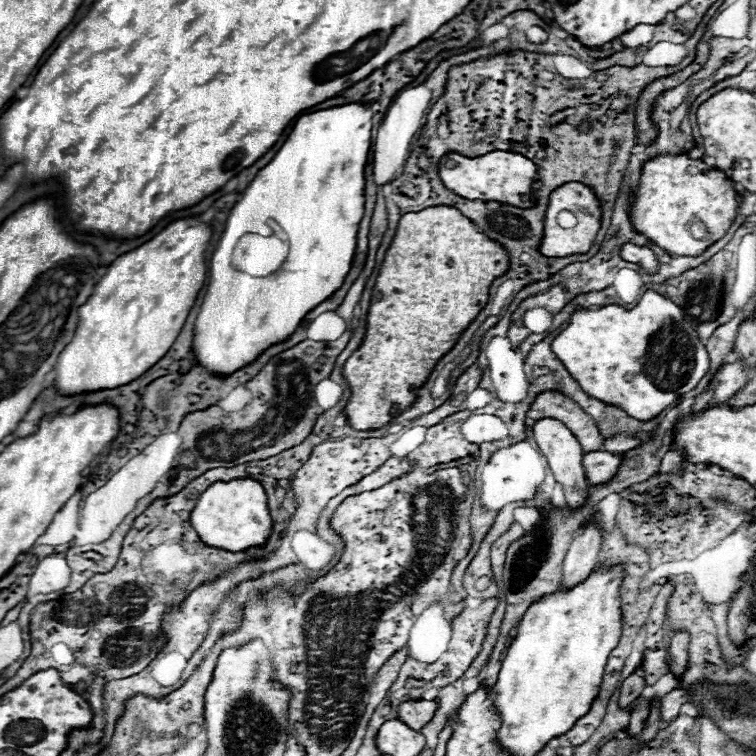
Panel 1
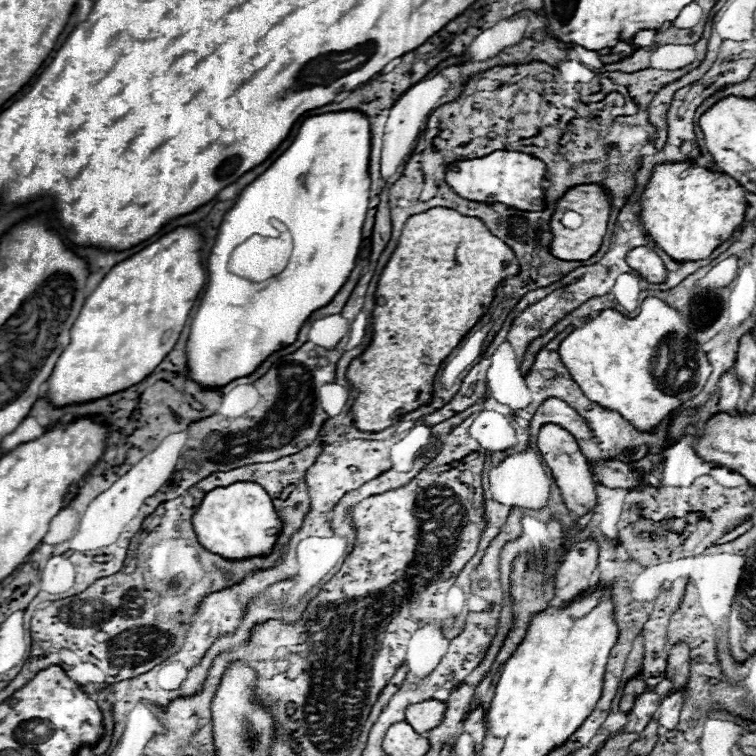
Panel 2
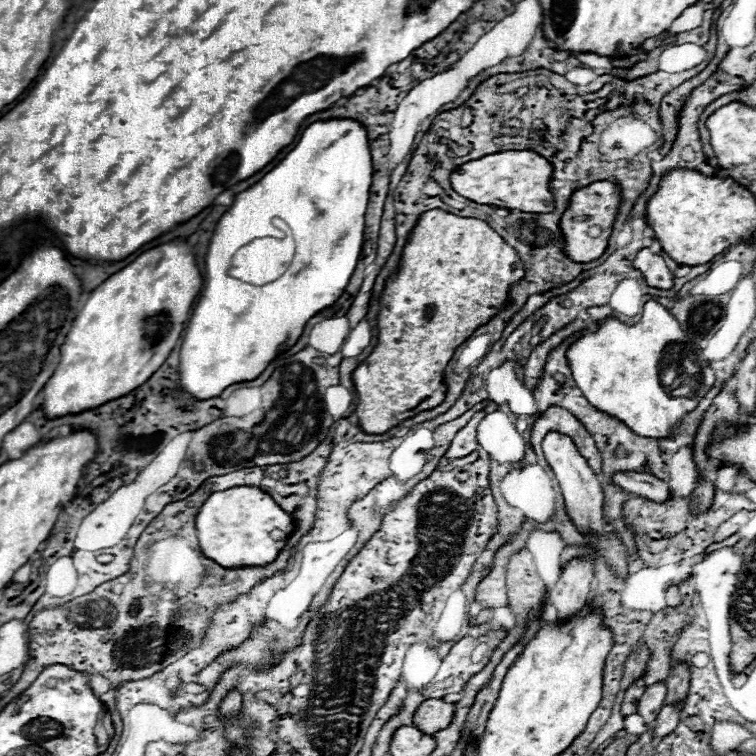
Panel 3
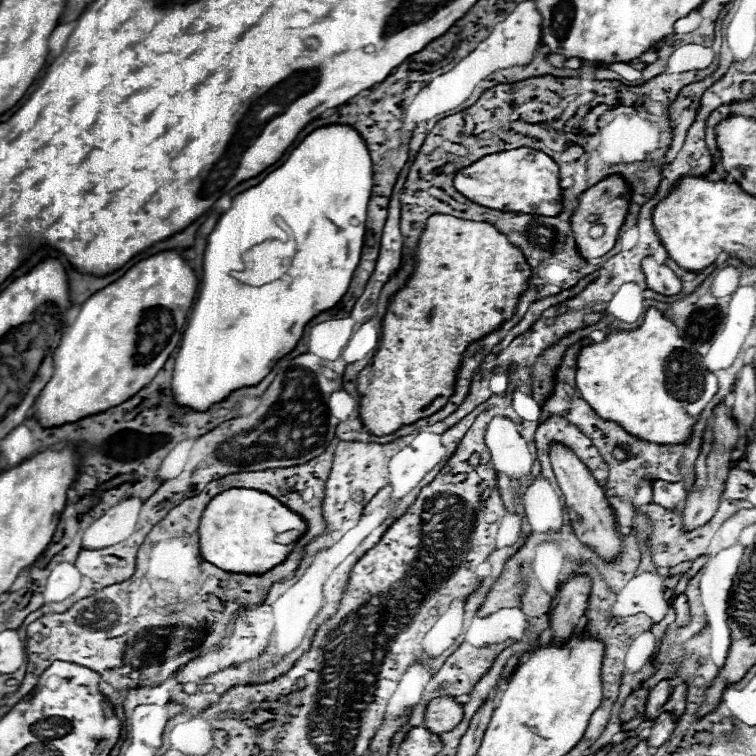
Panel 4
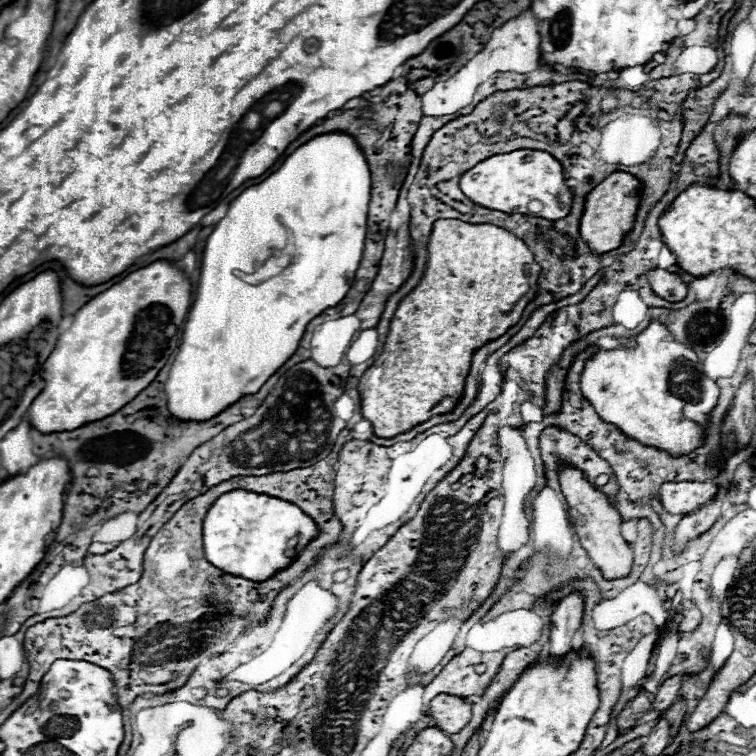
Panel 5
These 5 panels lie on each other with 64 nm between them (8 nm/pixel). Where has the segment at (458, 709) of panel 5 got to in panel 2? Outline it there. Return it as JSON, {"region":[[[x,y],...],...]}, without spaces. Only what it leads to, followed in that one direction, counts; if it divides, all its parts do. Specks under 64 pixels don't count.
{"region":[[[424,700],[418,704],[410,704],[404,712],[406,722],[418,732],[418,734],[426,734],[428,730],[432,730],[434,726],[438,726],[442,722],[442,714],[446,710],[444,702],[438,700]]]}

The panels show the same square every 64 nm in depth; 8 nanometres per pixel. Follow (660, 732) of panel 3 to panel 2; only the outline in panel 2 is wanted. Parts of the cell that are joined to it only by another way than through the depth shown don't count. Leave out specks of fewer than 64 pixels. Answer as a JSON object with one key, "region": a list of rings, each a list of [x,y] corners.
{"region":[[[674,692],[670,696],[666,696],[658,710],[656,710],[656,716],[658,716],[658,724],[664,726],[666,730],[672,730],[678,722],[678,714],[680,714],[680,692]]]}

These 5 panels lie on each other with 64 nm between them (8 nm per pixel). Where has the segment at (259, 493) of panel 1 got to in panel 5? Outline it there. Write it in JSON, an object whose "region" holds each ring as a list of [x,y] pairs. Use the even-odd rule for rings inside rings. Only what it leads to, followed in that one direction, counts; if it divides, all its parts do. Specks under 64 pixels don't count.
{"region":[[[230,490],[208,508],[202,522],[202,546],[212,566],[246,580],[262,582],[286,568],[316,532],[318,526],[312,518],[286,500],[248,490]],[[290,538],[296,538],[296,546],[302,548],[288,546]]]}

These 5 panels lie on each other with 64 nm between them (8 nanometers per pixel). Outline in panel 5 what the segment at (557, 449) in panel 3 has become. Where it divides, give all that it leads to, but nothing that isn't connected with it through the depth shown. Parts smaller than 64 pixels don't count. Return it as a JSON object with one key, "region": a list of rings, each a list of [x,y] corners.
{"region":[[[562,464],[558,470],[558,480],[560,480],[562,494],[568,502],[570,522],[576,530],[576,536],[578,536],[582,548],[590,554],[592,562],[602,570],[604,578],[626,576],[632,566],[632,550],[620,532],[622,518],[620,518],[618,510],[612,506],[612,502],[608,500],[606,494],[600,494],[600,490],[596,490],[588,482],[588,478],[584,478],[584,472],[580,468]]]}

